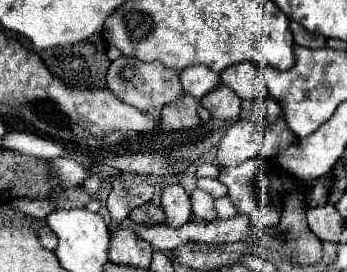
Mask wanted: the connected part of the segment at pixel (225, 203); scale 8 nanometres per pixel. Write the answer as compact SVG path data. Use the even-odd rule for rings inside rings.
M219 197L219 199L215 199L215 213L217 213L219 219L231 219L231 217L237 215L235 207L231 205L231 201L229 201L227 197Z

